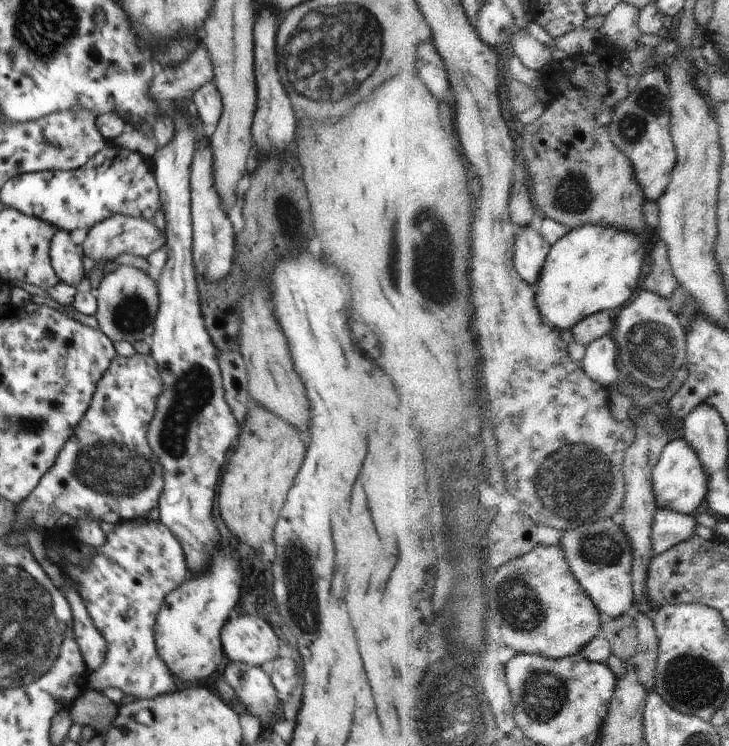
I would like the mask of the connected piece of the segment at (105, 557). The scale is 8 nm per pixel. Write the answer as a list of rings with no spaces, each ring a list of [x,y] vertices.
[[[140,518],[132,521],[115,520],[115,530],[107,534],[104,546],[95,548],[95,554],[88,563],[66,563],[63,566],[66,575],[77,584],[78,594],[83,598],[89,617],[107,642],[105,661],[95,671],[89,672],[88,689],[102,693],[105,688],[113,686],[123,690],[125,695],[133,694],[136,700],[153,699],[176,690],[175,678],[155,648],[155,622],[166,595],[190,577],[181,544],[172,531],[159,520],[146,524],[139,522]]]

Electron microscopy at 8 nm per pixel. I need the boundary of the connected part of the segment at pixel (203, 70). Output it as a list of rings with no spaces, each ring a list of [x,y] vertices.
[[[202,44],[188,57],[186,62],[176,67],[164,67],[155,64],[150,77],[149,94],[150,98],[155,99],[157,103],[172,104],[176,99],[192,99],[192,94],[203,84],[213,80],[213,68],[211,58],[207,54],[206,48]]]

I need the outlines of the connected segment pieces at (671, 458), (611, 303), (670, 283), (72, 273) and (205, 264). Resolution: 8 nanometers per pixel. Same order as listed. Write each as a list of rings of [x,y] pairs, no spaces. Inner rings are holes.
[[[687,437],[670,442],[655,470],[655,491],[659,508],[672,509],[685,515],[696,514],[710,492],[709,484],[710,475],[707,468],[696,447]]]
[[[588,225],[572,230],[558,244],[553,245],[547,264],[544,265],[543,276],[536,286],[537,301],[543,318],[561,331],[572,331],[593,314],[608,309],[618,310],[632,298],[634,290],[640,286],[644,256],[646,256],[646,248],[644,248],[642,240],[630,231],[619,231],[616,227],[600,225]]]
[[[662,238],[656,242],[652,258],[654,258],[654,270],[649,272],[644,288],[672,298],[676,288],[681,284],[671,263],[670,245]]]
[[[56,230],[50,243],[49,252],[52,268],[61,282],[78,286],[87,277],[82,265],[83,248],[76,245],[68,231]]]
[[[210,138],[202,139],[196,147],[191,164],[191,221],[193,228],[192,254],[195,272],[206,280],[222,280],[230,272],[235,260],[236,234],[217,193],[213,170]]]

